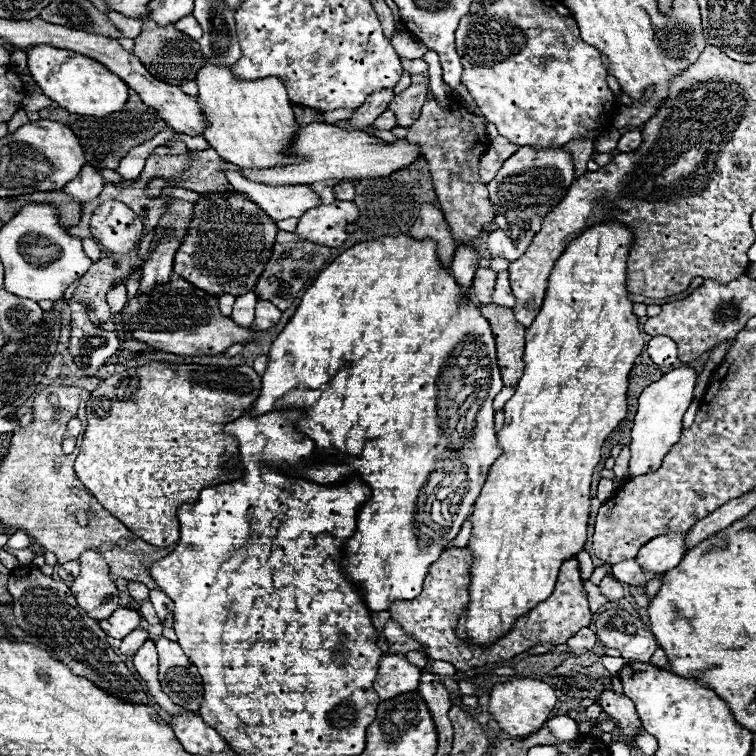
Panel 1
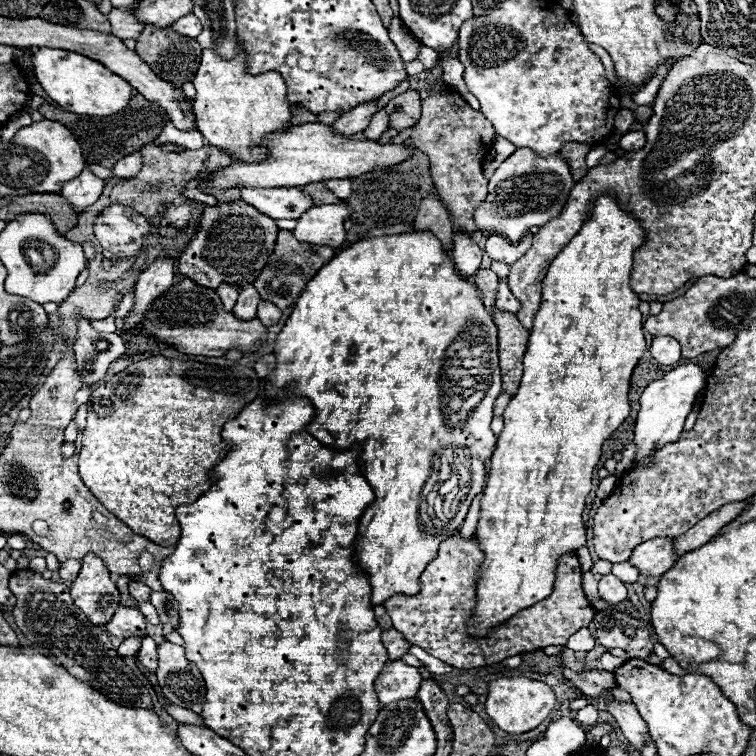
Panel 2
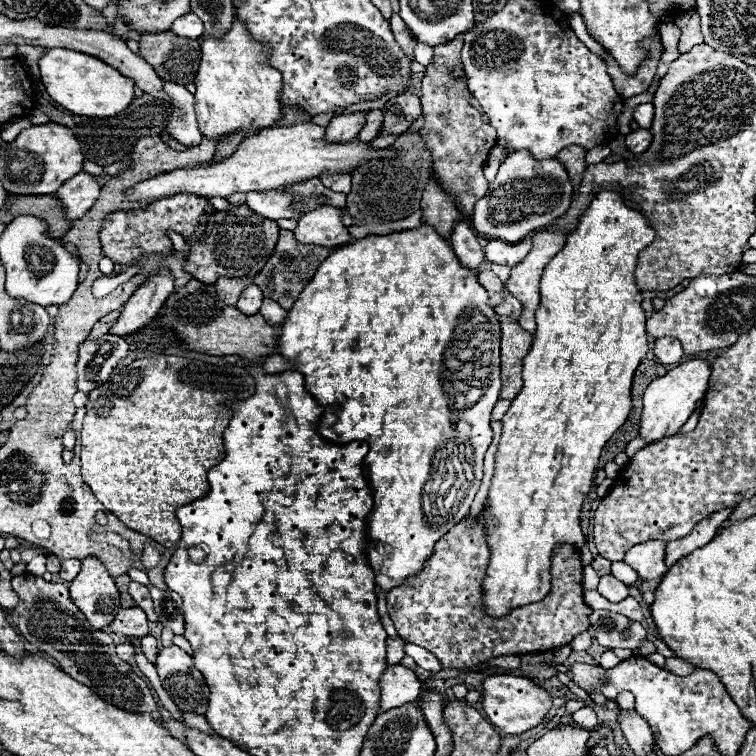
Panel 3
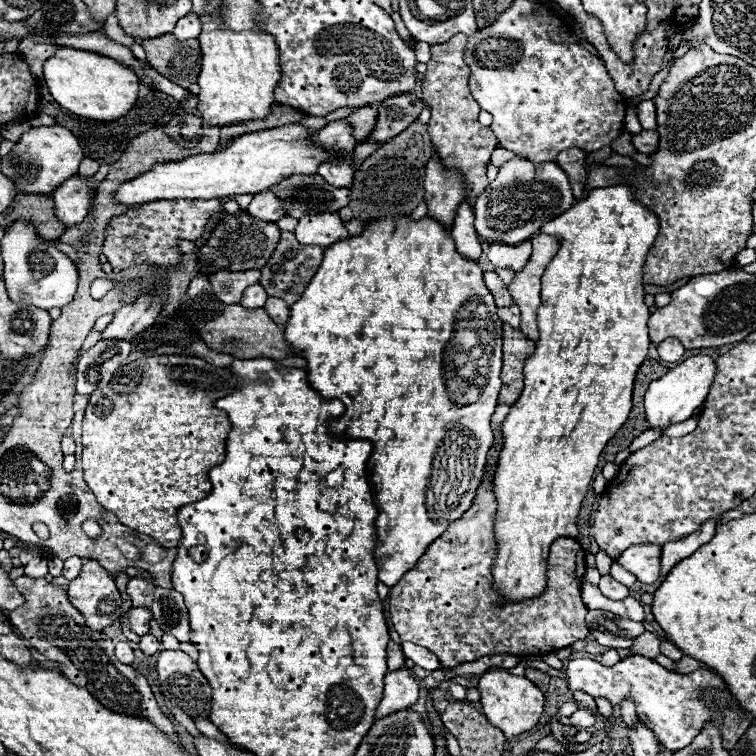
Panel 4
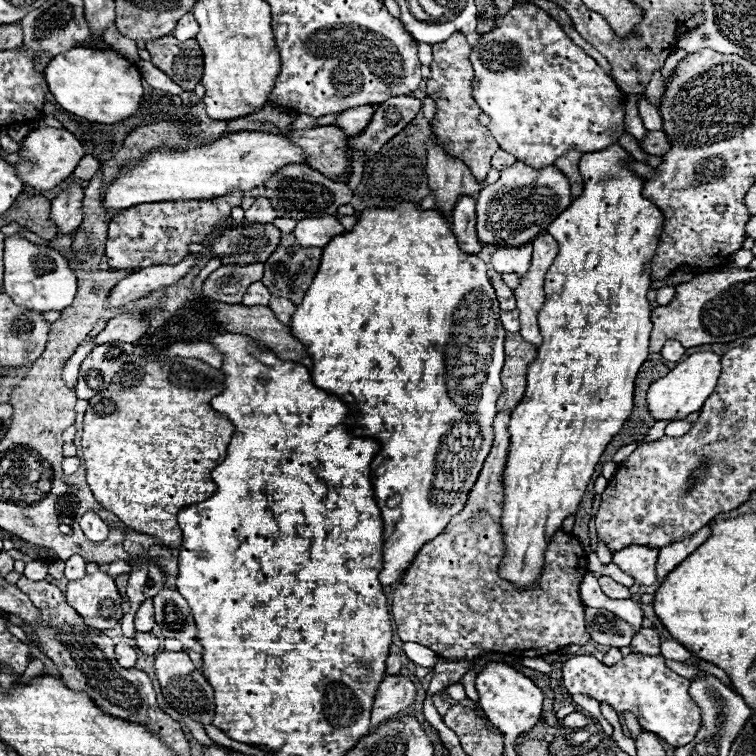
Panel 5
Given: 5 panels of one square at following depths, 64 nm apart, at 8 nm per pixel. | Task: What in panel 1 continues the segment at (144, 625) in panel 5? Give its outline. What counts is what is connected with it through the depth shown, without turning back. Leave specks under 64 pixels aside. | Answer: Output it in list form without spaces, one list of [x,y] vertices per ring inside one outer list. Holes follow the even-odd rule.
[[[118,608],[108,620],[100,622],[100,628],[112,636],[112,638],[124,638],[128,636],[132,630],[140,628],[140,614],[136,610],[130,610],[130,608]]]

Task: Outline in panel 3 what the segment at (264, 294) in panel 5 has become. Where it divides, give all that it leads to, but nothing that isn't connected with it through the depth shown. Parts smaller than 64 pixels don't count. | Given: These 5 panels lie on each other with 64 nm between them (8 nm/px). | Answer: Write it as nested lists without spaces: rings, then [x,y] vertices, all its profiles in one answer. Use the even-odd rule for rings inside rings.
[[[250,284],[244,288],[244,292],[238,300],[238,306],[240,306],[240,310],[244,310],[244,314],[256,314],[262,306],[262,300],[264,300],[262,290],[256,284]]]

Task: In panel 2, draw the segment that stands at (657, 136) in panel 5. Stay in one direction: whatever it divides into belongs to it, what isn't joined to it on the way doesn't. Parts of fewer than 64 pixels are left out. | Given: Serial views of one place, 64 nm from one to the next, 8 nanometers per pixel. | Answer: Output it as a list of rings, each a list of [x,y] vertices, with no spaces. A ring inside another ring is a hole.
[[[642,130],[640,132],[628,132],[620,140],[620,146],[628,152],[638,152],[644,148],[644,144],[646,144],[646,134]]]

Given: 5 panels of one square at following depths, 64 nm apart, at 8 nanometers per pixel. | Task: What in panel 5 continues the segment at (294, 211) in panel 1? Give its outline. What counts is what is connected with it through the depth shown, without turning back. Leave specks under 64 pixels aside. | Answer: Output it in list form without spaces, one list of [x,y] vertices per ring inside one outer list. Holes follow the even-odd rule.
[[[264,196],[256,198],[256,202],[252,204],[252,208],[246,210],[246,216],[244,216],[244,220],[248,224],[254,224],[254,222],[258,222],[258,224],[270,224],[274,218],[276,216],[270,214],[270,202]]]

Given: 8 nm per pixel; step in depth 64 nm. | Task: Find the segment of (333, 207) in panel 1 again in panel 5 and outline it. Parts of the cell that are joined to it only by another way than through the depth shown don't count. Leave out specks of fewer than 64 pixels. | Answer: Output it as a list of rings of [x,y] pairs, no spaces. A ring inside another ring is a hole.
[[[334,216],[306,218],[294,228],[294,236],[302,248],[324,248],[336,234],[342,232],[344,228]]]

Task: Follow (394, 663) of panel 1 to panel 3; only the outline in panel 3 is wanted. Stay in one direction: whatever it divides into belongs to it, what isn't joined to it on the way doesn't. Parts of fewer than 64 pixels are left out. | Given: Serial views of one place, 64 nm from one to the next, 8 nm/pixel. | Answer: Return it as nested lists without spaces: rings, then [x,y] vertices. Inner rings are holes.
[[[388,666],[380,678],[382,688],[382,706],[380,712],[392,710],[396,706],[404,706],[408,702],[416,702],[420,696],[420,680],[410,668]]]

